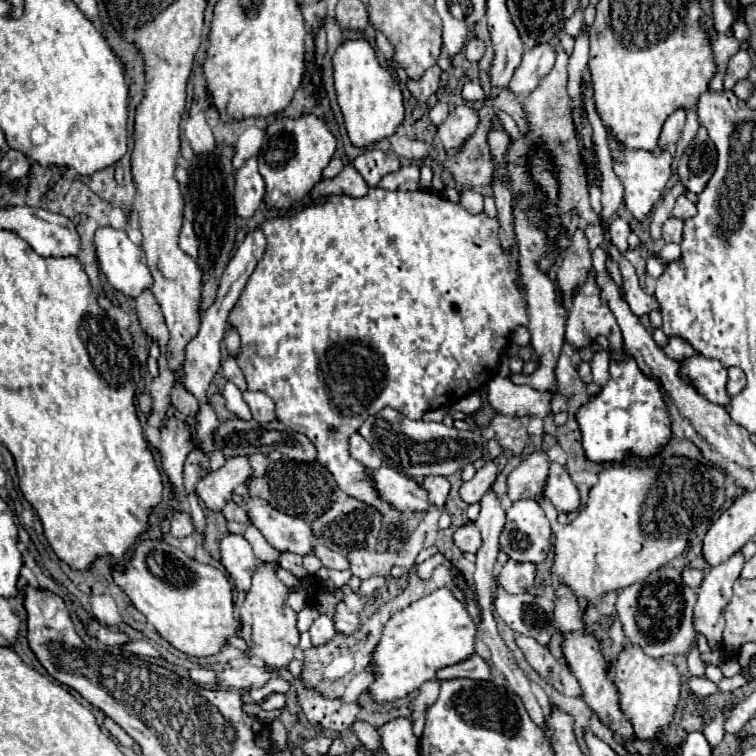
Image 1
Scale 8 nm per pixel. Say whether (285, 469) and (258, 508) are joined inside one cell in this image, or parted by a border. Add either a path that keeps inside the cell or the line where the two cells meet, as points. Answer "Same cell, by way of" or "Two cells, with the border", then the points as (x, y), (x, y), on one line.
Two cells, with the border (246, 492), (253, 497), (262, 497), (275, 509), (287, 515), (304, 519), (310, 524)

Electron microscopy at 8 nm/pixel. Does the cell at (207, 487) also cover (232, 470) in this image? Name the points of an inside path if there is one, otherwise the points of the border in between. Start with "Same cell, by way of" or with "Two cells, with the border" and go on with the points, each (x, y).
Same cell, by way of (220, 487)

